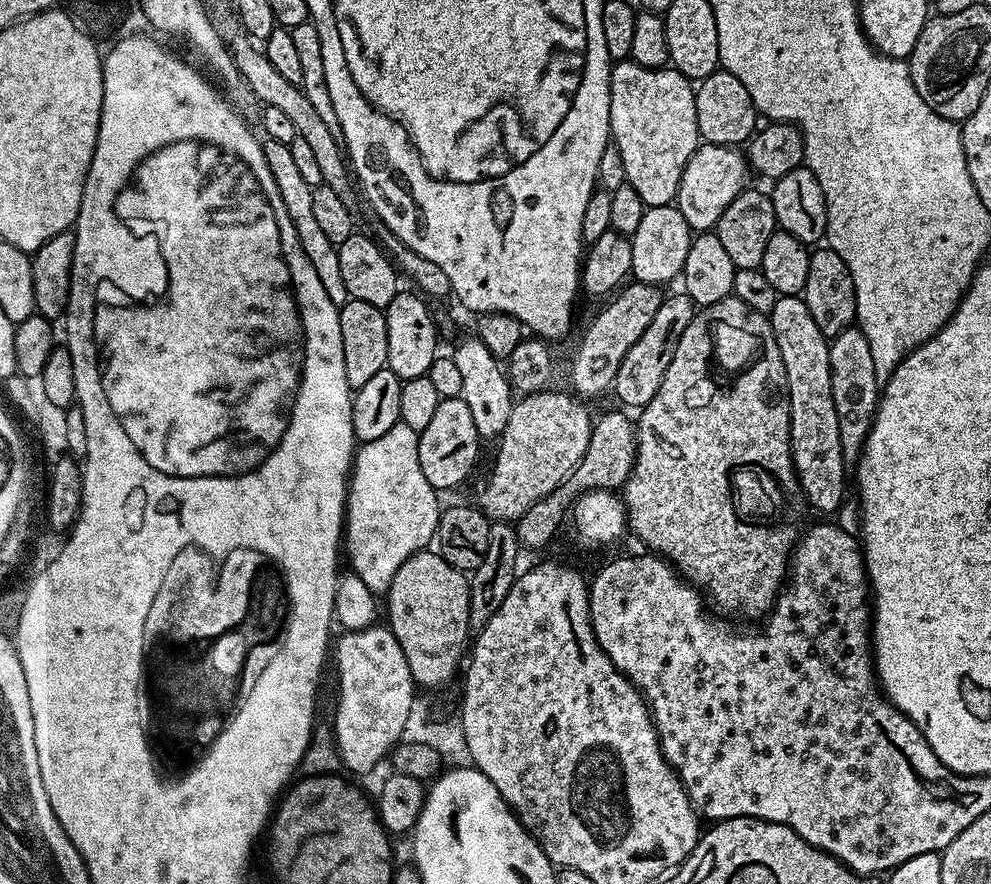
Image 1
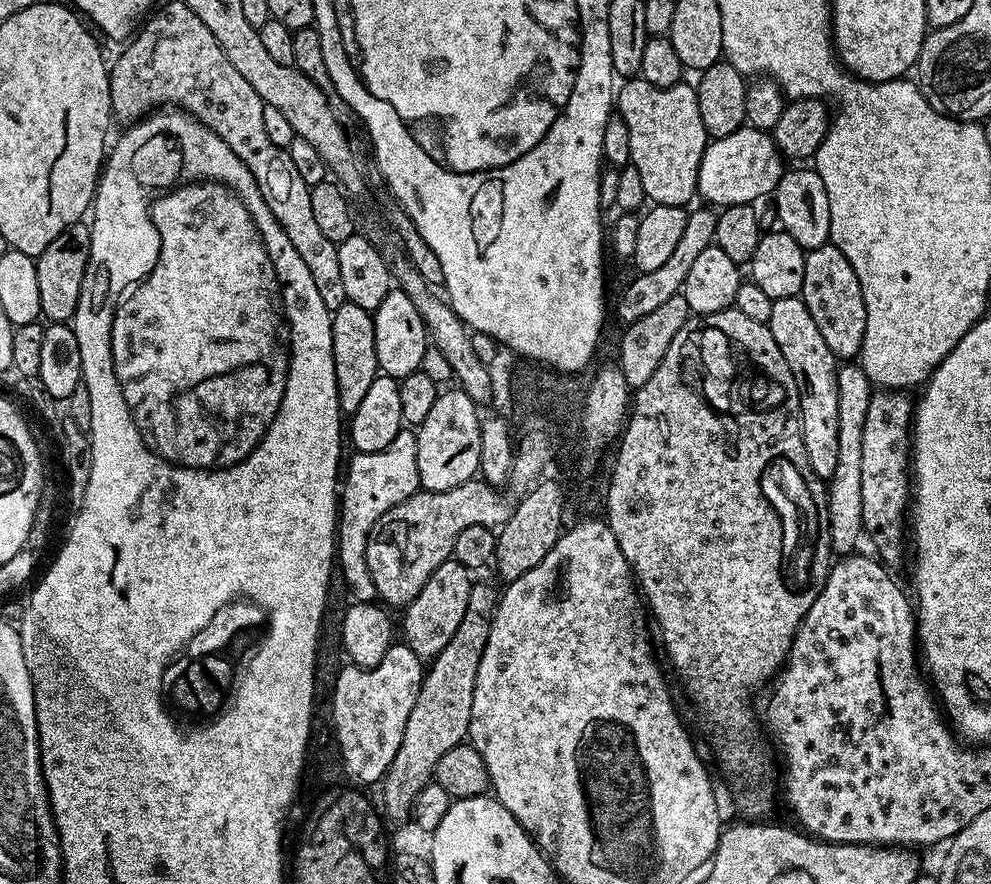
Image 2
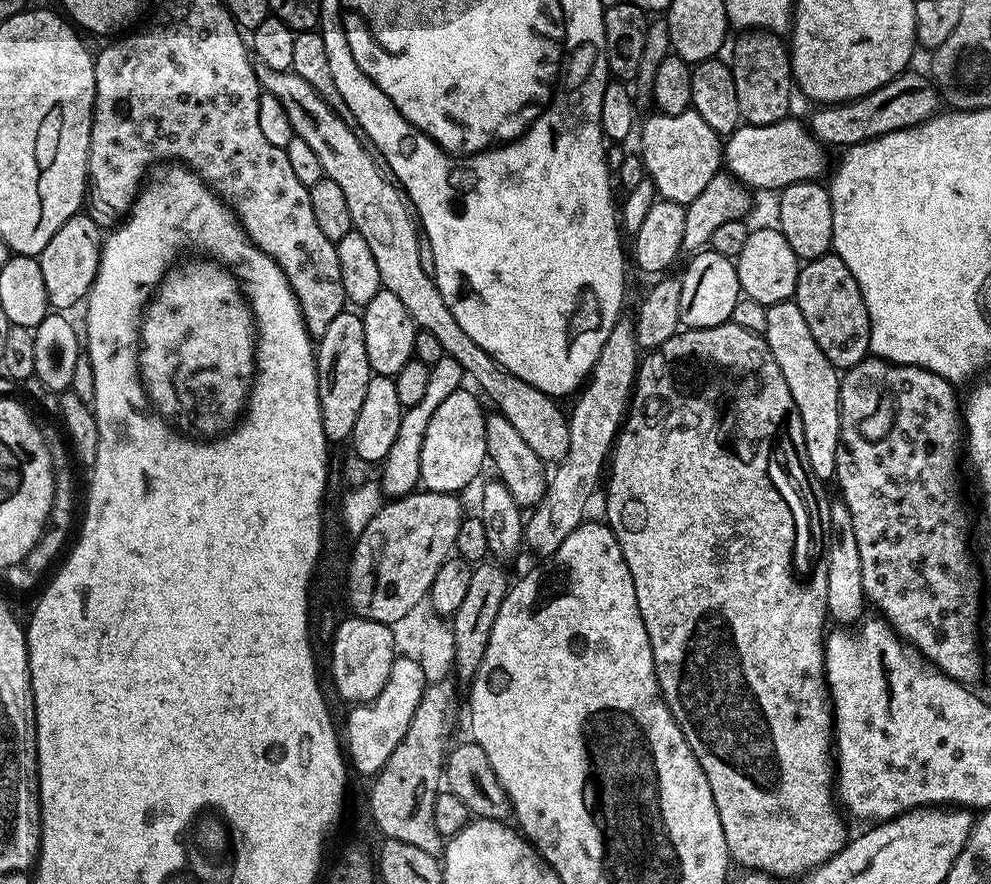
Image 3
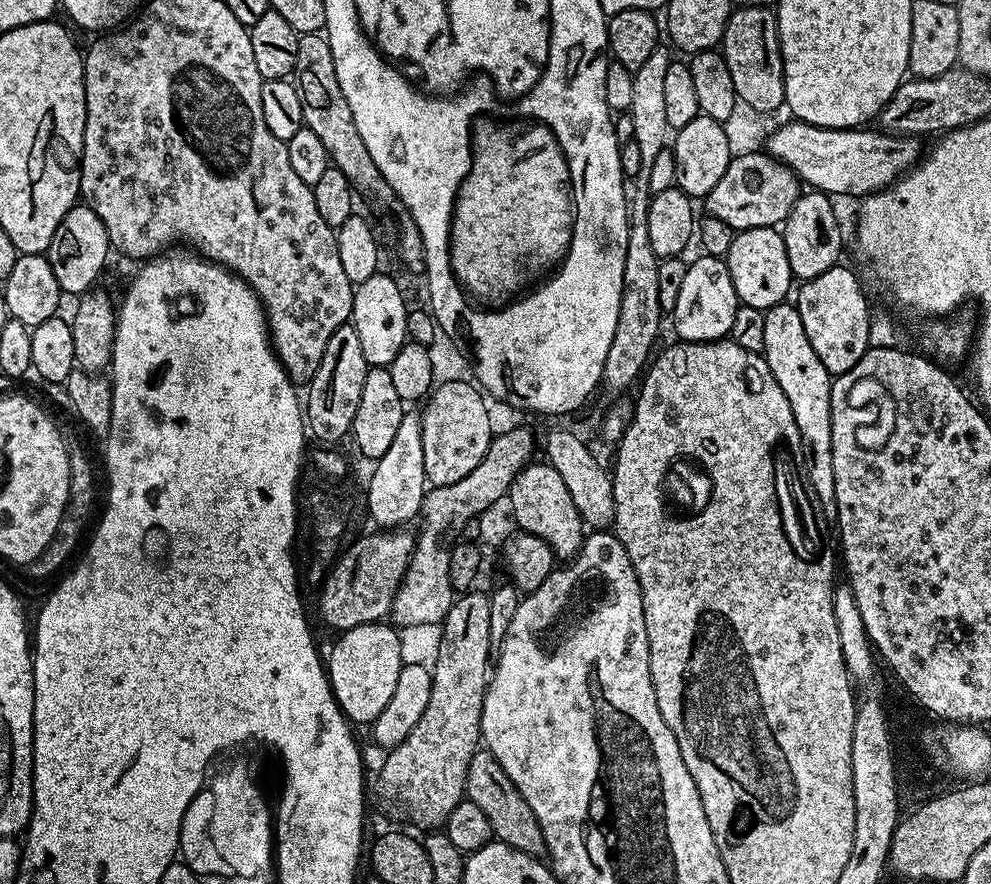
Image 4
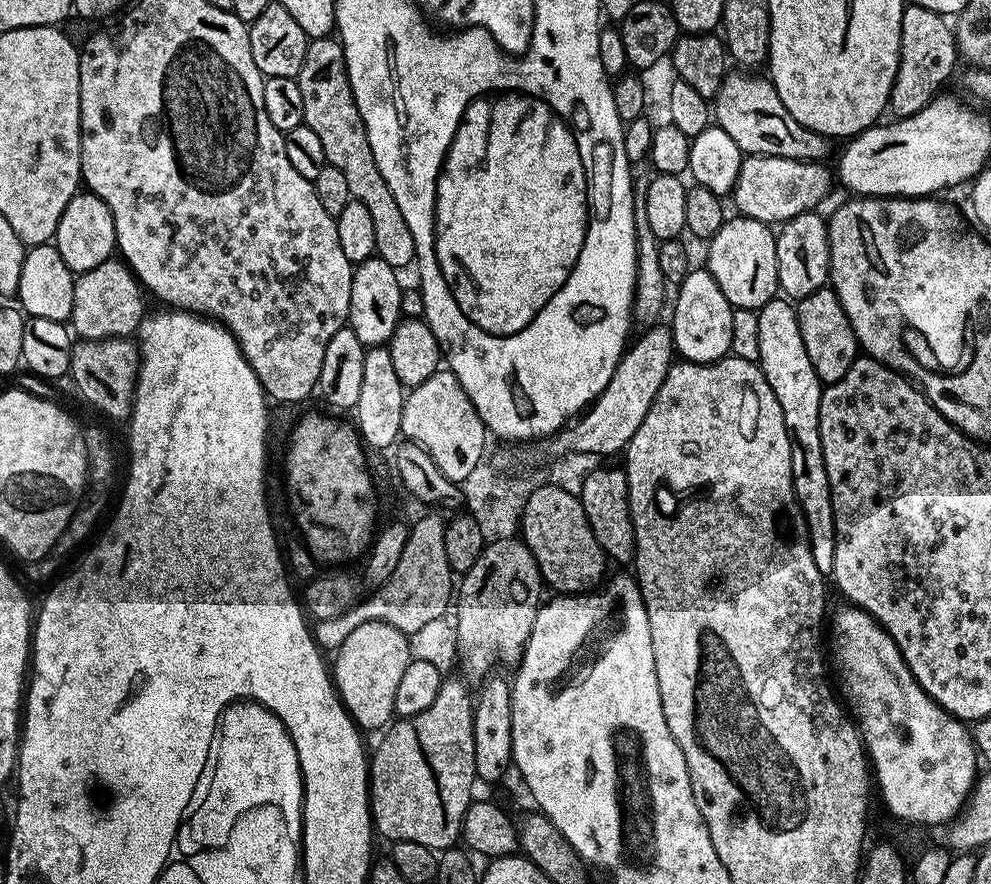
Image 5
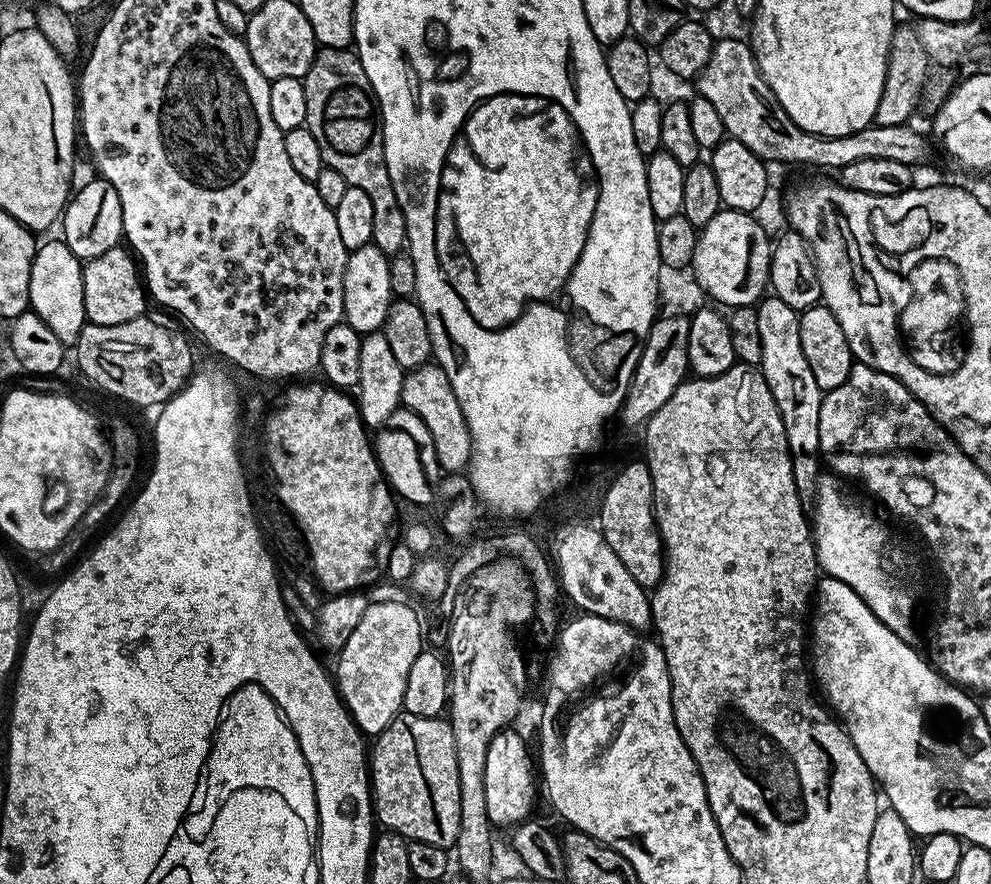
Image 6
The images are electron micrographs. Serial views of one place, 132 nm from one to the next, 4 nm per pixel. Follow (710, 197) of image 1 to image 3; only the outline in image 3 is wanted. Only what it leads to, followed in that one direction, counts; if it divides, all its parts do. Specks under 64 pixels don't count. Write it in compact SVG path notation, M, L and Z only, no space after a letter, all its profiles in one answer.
M794 118L773 125L741 123L723 145L723 167L749 190L761 188L764 192L775 193L803 180L815 181L819 177L816 175L824 168L826 148L812 137L811 131L801 121L800 124Z

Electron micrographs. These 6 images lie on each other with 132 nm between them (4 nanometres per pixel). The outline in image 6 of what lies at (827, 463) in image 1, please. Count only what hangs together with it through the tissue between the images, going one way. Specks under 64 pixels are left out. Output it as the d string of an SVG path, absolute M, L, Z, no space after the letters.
M768 294L755 305L758 314L758 330L762 337L762 358L758 365L761 372L764 373L766 386L770 386L770 394L780 411L782 426L786 430L788 439L788 449L792 459L792 473L794 482L801 500L808 502L816 495L816 484L822 475L822 453L820 451L820 439L818 438L818 414L820 413L820 402L822 393L818 382L814 382L814 374L806 362L806 354L802 354L802 338L798 338L799 315L782 298L774 294Z

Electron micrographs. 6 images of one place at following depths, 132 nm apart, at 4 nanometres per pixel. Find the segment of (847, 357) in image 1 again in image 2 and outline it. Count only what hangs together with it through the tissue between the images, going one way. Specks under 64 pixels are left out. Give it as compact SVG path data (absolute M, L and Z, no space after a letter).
M844 362L837 367L836 385L838 386L838 463L834 474L826 481L828 490L828 521L832 550L836 554L852 554L857 551L856 543L864 532L862 522L862 426L866 426L866 410L869 409L874 385L868 381L859 363Z

